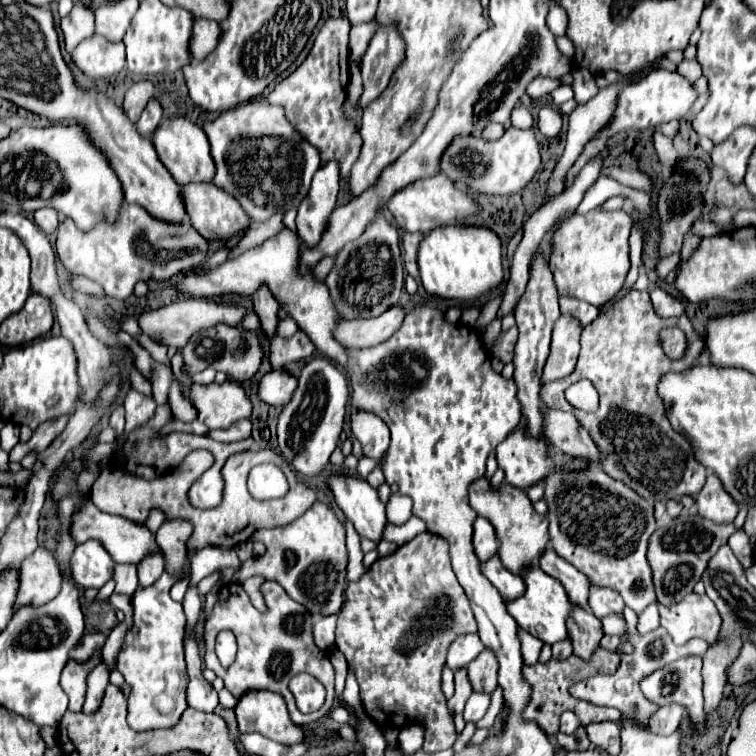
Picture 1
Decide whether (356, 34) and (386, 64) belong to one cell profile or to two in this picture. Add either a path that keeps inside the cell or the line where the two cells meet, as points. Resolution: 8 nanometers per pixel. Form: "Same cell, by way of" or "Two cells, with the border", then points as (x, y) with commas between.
Two cells, with the border (359, 60), (362, 57), (363, 53), (365, 53), (365, 49), (368, 49), (369, 41), (373, 38), (373, 33), (376, 33), (377, 27), (379, 25)

